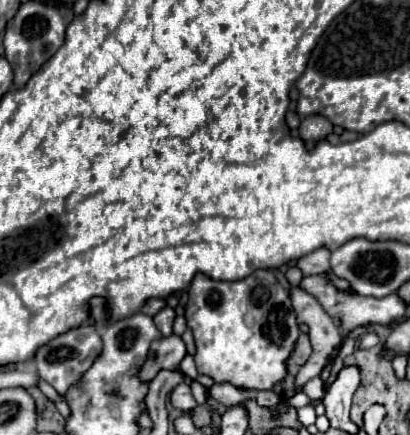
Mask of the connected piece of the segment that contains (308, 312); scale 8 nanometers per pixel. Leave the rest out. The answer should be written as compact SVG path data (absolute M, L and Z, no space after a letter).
M290 283L284 285L290 293L292 299L292 307L296 311L296 321L302 325L308 325L308 337L312 343L312 357L306 361L306 365L298 371L296 375L296 383L294 383L294 393L300 393L304 389L304 385L316 377L322 367L326 365L328 355L332 353L332 349L336 345L340 345L340 327L336 325L336 321L322 309L322 305L318 303L318 299L314 295L310 295L308 291L300 289L300 287L292 287Z

